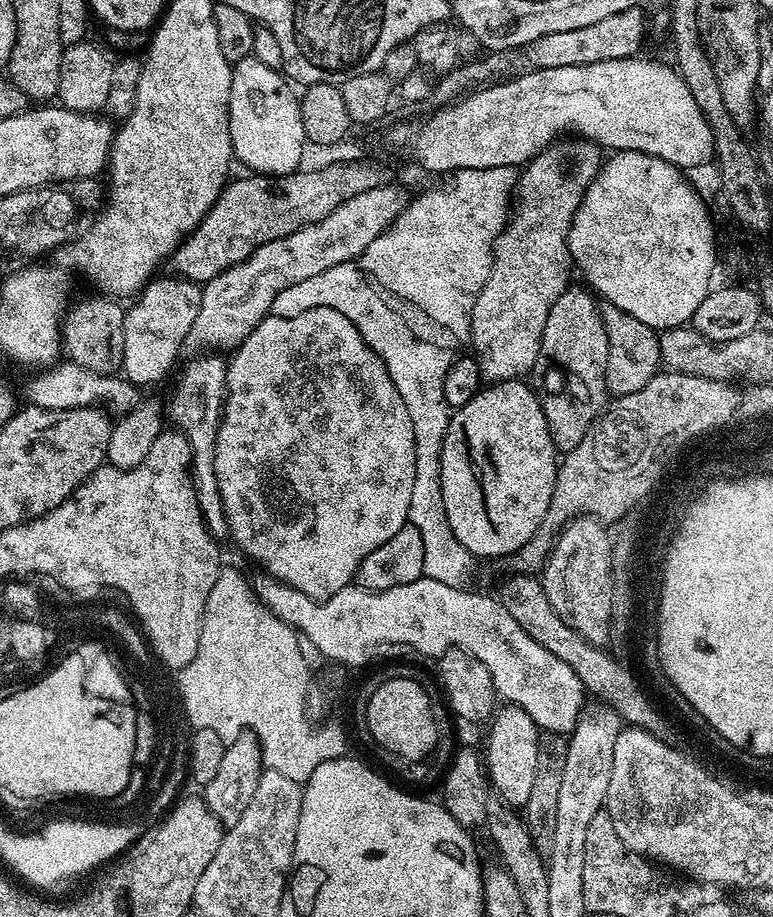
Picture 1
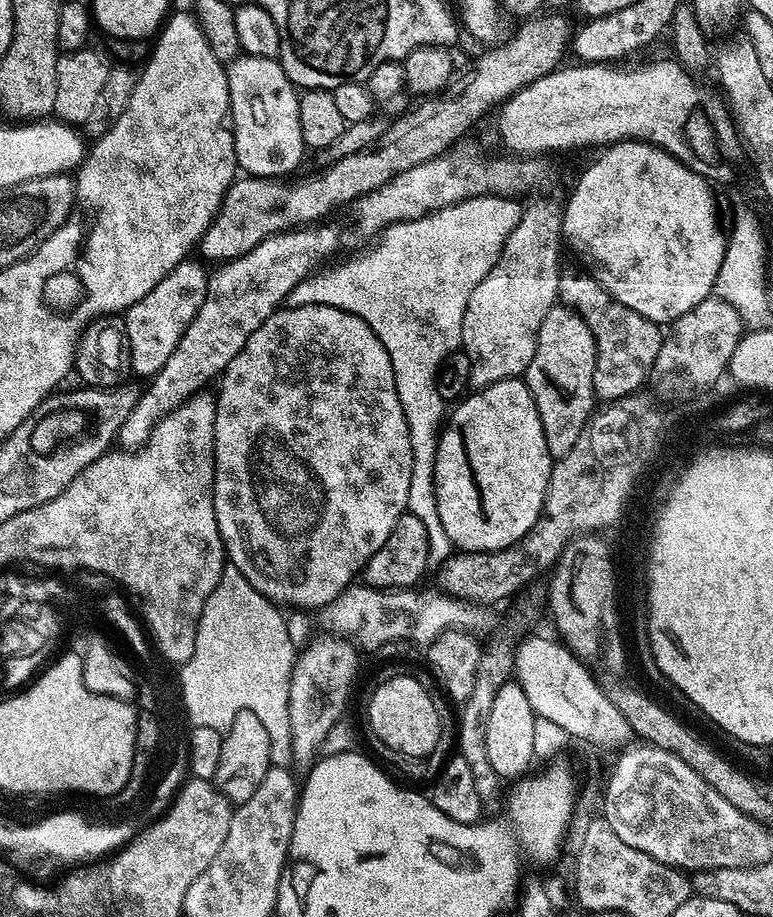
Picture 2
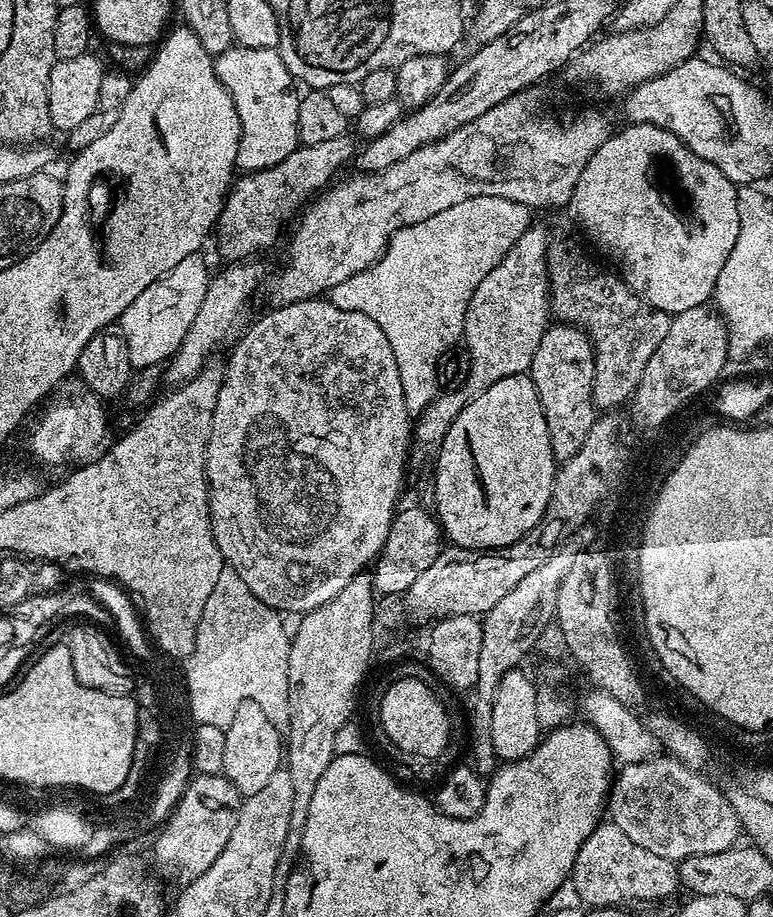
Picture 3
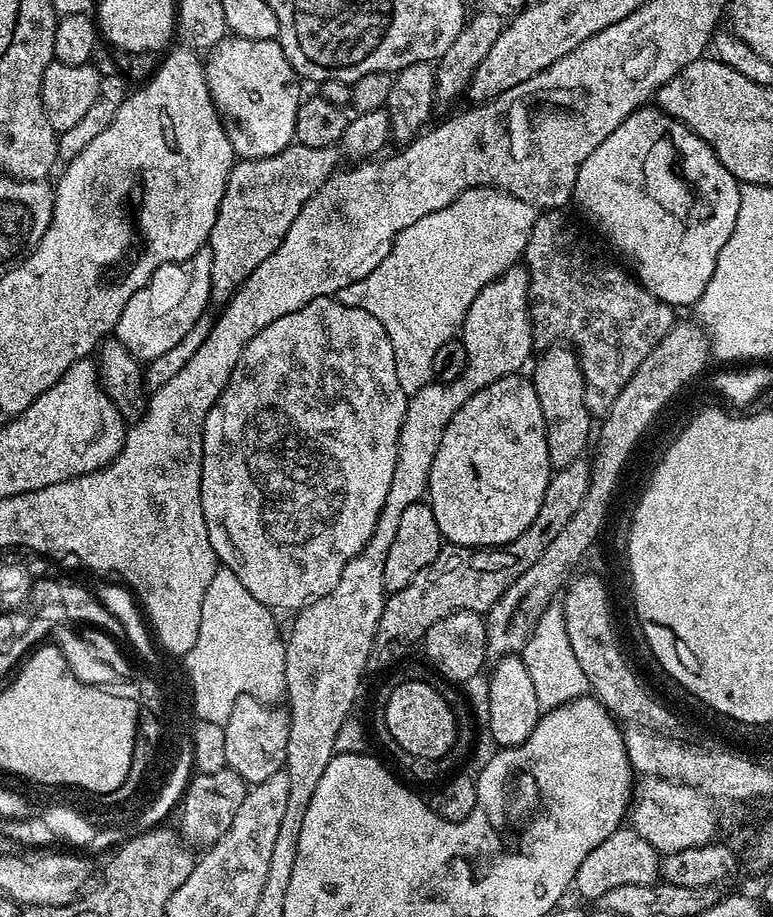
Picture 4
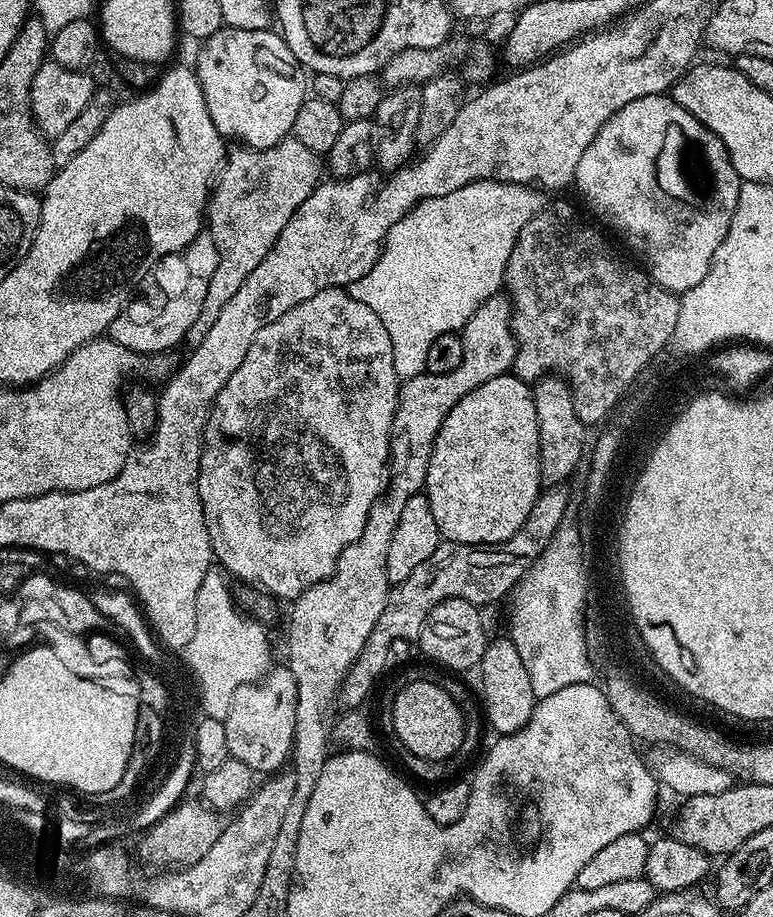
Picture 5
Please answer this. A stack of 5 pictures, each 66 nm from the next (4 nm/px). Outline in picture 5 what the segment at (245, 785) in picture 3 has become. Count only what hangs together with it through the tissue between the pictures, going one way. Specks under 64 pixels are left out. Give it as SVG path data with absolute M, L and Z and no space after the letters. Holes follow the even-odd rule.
M287 666L273 667L263 680L238 686L224 719L229 757L246 762L257 774L272 774L283 769L292 754L297 706L298 686Z

